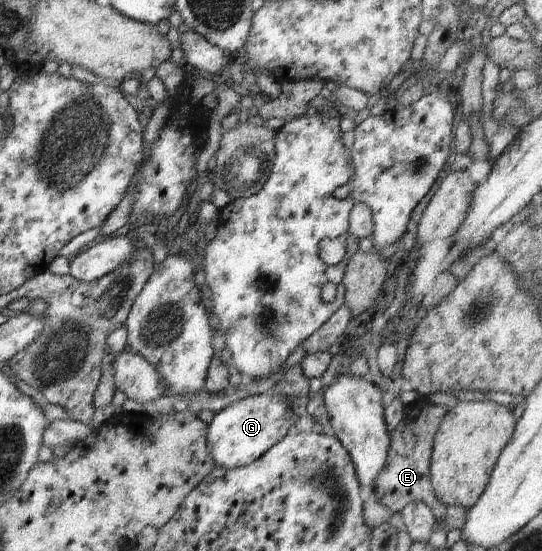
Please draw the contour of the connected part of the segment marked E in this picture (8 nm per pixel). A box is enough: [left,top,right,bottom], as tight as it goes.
[374,400,468,531]

